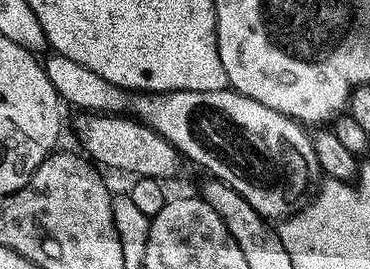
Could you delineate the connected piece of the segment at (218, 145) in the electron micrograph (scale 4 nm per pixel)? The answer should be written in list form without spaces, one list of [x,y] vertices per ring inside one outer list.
[[[51,55],[51,58],[45,61],[45,68],[53,87],[59,93],[59,100],[70,108],[72,105],[73,108],[83,109],[79,111],[86,111],[91,115],[123,115],[128,112],[127,108],[131,108],[129,113],[134,120],[148,125],[157,135],[164,137],[190,164],[192,161],[193,164],[200,165],[205,172],[211,173],[207,175],[214,180],[223,181],[233,191],[237,191],[237,194],[268,222],[279,223],[292,216],[312,196],[320,180],[321,170],[312,134],[294,118],[281,115],[257,103],[257,99],[249,99],[227,89],[212,93],[181,91],[132,95],[128,90],[101,79],[101,75],[81,67],[81,63],[73,63],[73,59],[58,55]]]

